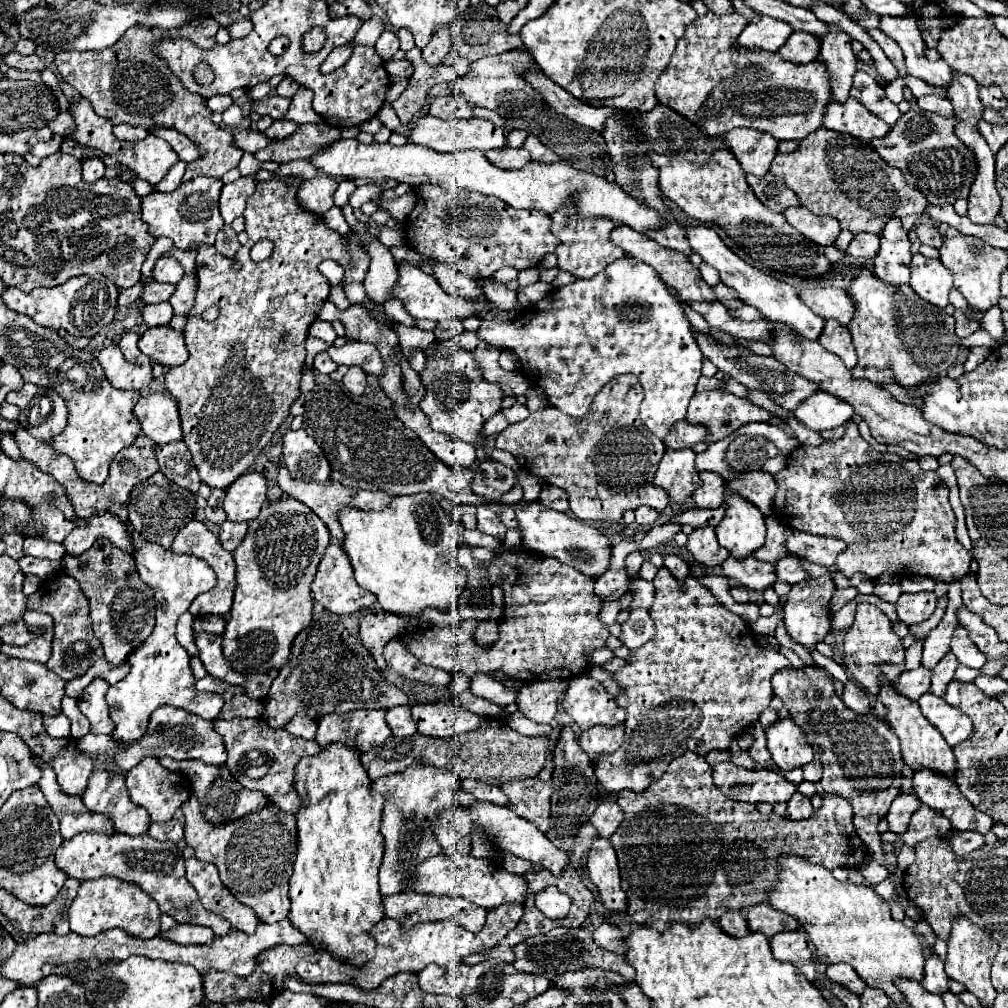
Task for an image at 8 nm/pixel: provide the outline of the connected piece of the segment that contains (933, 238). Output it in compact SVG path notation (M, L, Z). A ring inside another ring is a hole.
M920 224L916 228L916 236L918 236L920 244L928 244L928 246L934 246L934 248L940 248L942 246L942 238L940 238L940 234L938 234L938 230L934 226Z

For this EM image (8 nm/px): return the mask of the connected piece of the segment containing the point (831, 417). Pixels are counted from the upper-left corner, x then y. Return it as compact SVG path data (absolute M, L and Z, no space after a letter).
M818 392L806 398L794 414L802 424L820 432L826 428L842 426L846 420L852 418L854 410L846 402L840 402L840 398L832 398L832 394L828 392Z

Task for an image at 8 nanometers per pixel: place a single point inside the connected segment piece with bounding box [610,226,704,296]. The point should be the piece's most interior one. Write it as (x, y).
(676, 270)

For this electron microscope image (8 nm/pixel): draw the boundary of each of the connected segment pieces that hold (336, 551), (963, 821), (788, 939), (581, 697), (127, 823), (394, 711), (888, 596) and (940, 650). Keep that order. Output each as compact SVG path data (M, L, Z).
M330 544L326 548L326 554L320 560L318 572L312 582L312 596L316 602L320 602L326 610L330 610L334 614L352 614L352 612L358 612L360 608L368 608L376 602L374 594L360 588L358 582L352 578L352 564L348 562L348 556L344 554L340 544Z
M914 770L912 784L916 796L930 808L940 810L954 828L976 830L980 834L986 834L992 828L994 820L964 800L964 794L960 794L952 778L932 774L932 770Z
M782 930L780 934L772 936L772 952L774 958L780 962L794 964L810 982L816 980L816 958L808 950L806 938L802 932L794 930Z
M588 674L570 680L562 706L580 730L596 724L616 726L626 720L626 712L616 704L616 698Z
M106 770L92 772L82 800L88 810L110 816L116 832L138 836L144 834L150 826L148 812L130 800L124 784L124 774Z
M394 706L386 714L386 722L392 728L394 736L412 736L416 732L416 724L410 718L410 706Z
M898 582L896 584L878 584L874 594L880 596L884 602L896 602L900 598L900 594L902 594L902 588L900 588Z
M960 578L956 582L950 584L948 590L948 608L946 614L942 618L942 622L930 630L930 634L924 640L924 656L922 656L922 664L934 668L938 664L938 660L950 652L950 638L954 628L958 626L958 610L962 608L962 590L960 590Z

